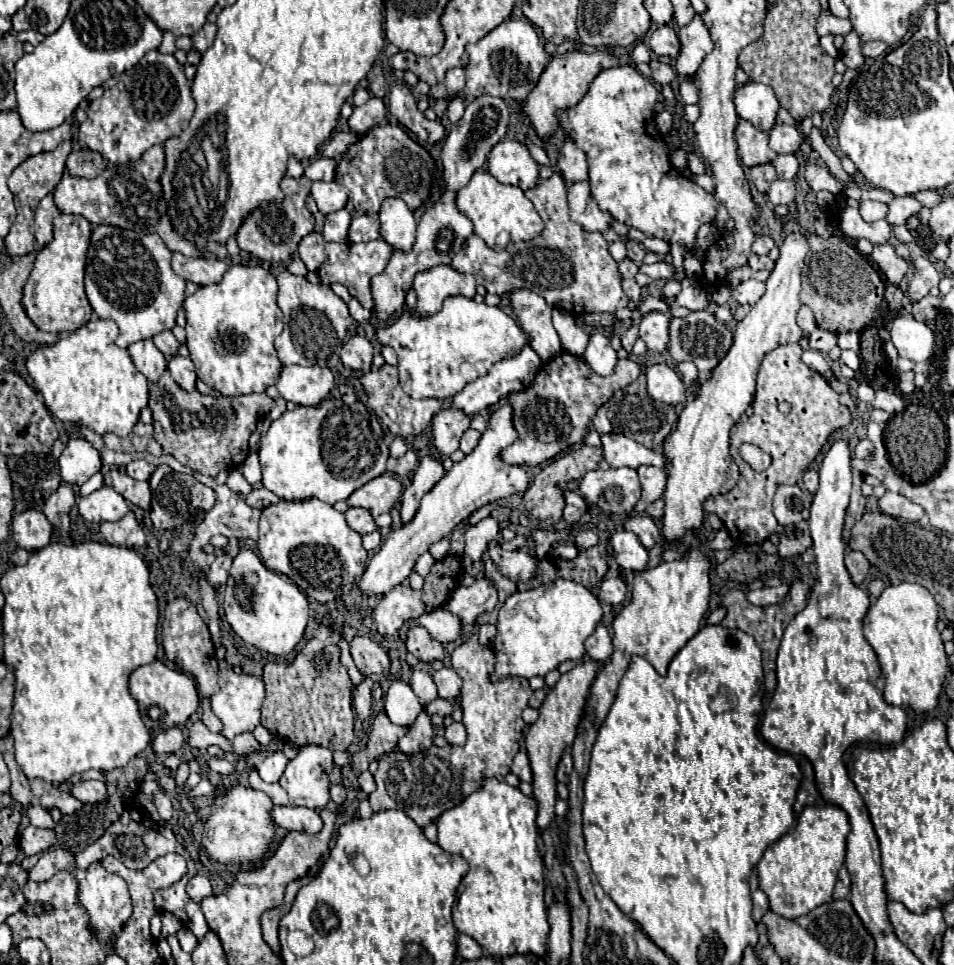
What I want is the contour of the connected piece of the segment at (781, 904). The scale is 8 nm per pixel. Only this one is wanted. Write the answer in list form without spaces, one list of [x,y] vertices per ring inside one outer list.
[[[806,807],[798,817],[796,829],[780,837],[764,851],[756,869],[760,889],[768,895],[770,909],[774,913],[782,915],[784,919],[796,919],[808,915],[818,905],[832,901],[838,869],[844,865],[848,831],[850,823],[840,807]]]

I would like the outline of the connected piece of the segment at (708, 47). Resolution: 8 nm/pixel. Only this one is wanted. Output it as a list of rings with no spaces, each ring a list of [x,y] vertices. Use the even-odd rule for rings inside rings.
[[[696,15],[692,19],[692,23],[688,23],[686,27],[678,29],[678,37],[682,43],[680,55],[674,63],[678,75],[682,77],[692,77],[696,73],[696,69],[700,67],[702,59],[714,49],[714,43],[710,39],[710,33],[706,29],[706,25],[702,23],[700,15]]]

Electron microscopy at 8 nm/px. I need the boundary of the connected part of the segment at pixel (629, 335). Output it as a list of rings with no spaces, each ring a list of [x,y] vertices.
[[[632,325],[623,335],[620,336],[622,347],[629,353],[632,351],[632,347],[639,338],[638,326]]]

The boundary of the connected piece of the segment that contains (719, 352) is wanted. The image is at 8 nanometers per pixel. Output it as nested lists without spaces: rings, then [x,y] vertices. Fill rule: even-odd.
[[[692,311],[686,317],[672,317],[670,319],[670,355],[676,361],[690,359],[698,367],[698,379],[704,381],[710,377],[710,371],[718,365],[718,361],[726,355],[728,347],[732,345],[732,329],[724,323],[718,323],[714,313],[710,311]]]

